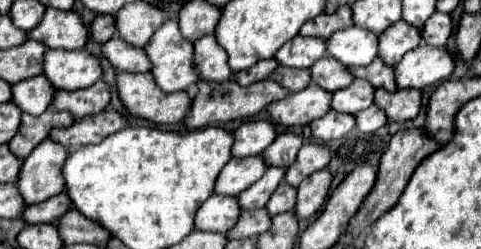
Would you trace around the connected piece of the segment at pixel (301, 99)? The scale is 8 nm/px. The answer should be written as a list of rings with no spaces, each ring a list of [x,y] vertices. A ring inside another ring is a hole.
[[[311,83],[303,91],[289,93],[287,97],[273,101],[267,107],[267,113],[273,117],[275,123],[295,127],[295,125],[309,125],[313,119],[323,117],[331,109],[333,93],[325,91]]]

